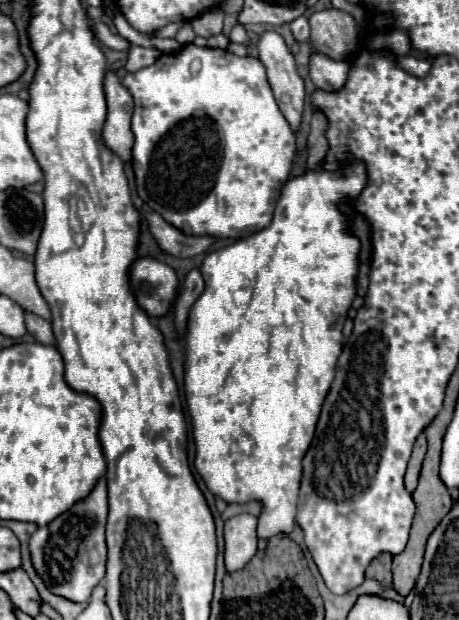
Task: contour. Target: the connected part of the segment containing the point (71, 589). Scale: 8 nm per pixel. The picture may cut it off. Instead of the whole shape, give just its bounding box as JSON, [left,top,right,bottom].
[30,477,108,601]

